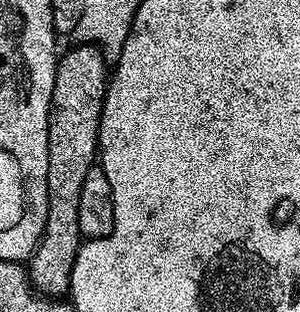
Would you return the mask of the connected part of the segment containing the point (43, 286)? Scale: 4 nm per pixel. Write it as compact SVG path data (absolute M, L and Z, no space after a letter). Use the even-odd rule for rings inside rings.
M73 44L57 59L55 88L47 128L47 224L37 251L28 259L29 281L46 296L70 293L72 272L83 239L79 228L79 196L83 179L99 158L99 124L105 103L107 59L98 46Z

